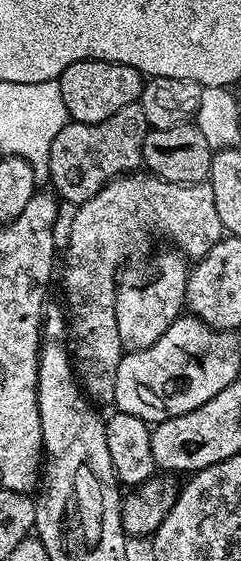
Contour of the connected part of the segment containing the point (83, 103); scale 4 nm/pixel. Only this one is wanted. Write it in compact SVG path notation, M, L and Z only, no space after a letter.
M92 58L71 64L71 68L61 73L59 92L63 92L63 104L67 104L72 121L95 124L107 120L107 116L115 116L119 108L127 108L127 104L138 101L142 85L143 75L135 68Z

